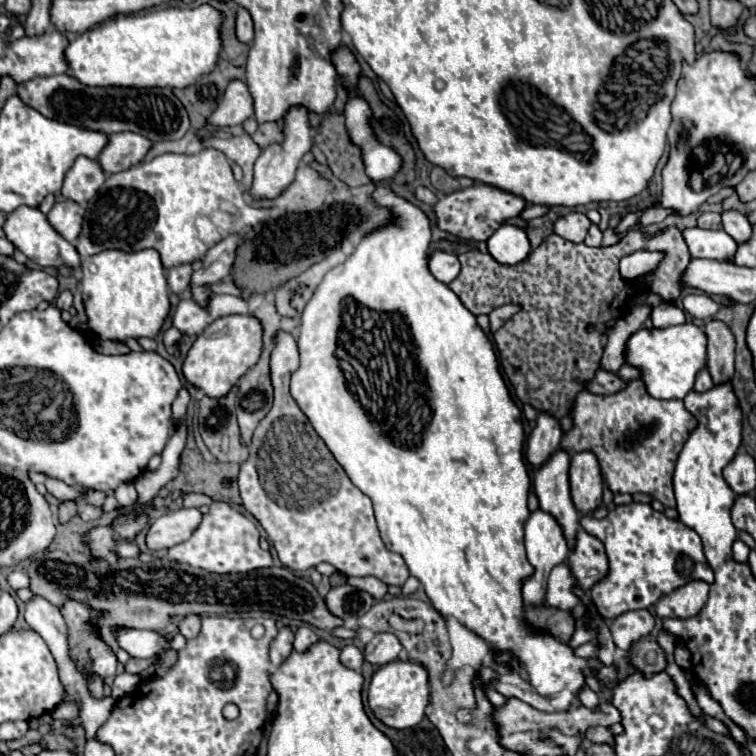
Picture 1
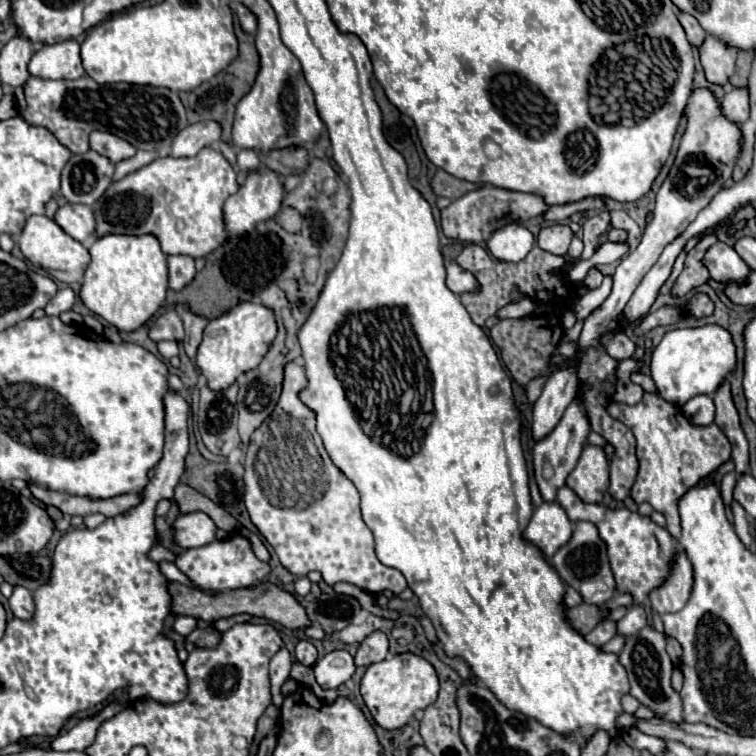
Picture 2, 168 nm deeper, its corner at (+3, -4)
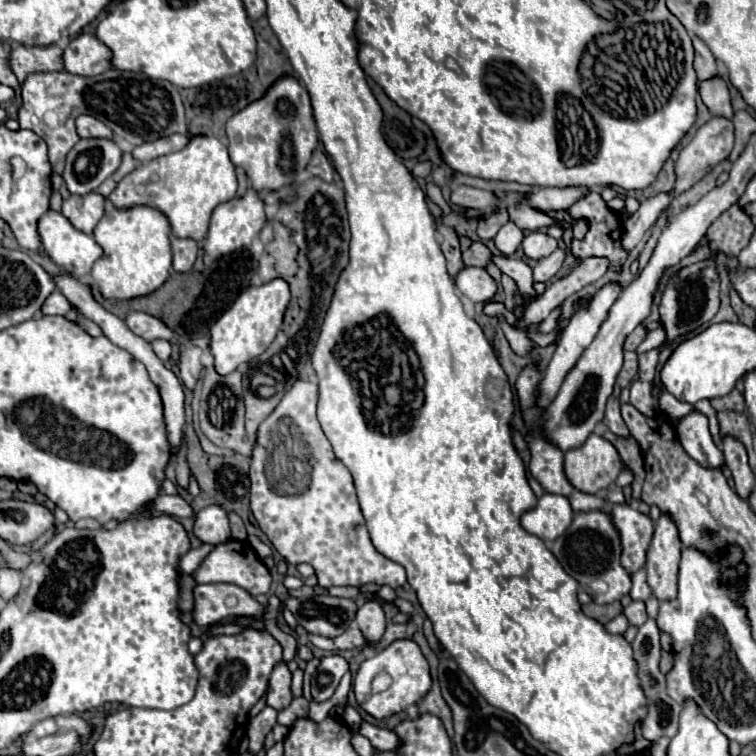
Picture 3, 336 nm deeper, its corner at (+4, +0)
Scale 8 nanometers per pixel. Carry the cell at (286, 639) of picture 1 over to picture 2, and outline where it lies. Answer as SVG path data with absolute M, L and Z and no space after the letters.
M281 648L271 660L271 666L269 666L271 668L271 704L275 708L281 708L281 704L285 700L285 696L281 694L281 686L289 678L291 664L293 664L293 660L291 660L287 648Z

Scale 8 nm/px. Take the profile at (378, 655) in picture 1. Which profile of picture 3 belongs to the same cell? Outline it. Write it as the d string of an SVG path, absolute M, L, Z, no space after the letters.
M366 592L366 602L362 608L358 608L356 620L366 638L366 646L376 646L384 636L386 616L382 604L374 598L374 592Z

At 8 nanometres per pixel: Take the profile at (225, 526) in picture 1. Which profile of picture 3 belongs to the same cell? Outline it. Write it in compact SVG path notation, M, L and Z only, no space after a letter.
M228 540L222 544L216 544L214 550L200 562L198 570L192 574L192 578L198 584L210 584L210 582L228 582L244 588L252 596L266 594L270 588L270 570L266 568L264 562L260 562L258 554L248 542L238 542L238 540Z

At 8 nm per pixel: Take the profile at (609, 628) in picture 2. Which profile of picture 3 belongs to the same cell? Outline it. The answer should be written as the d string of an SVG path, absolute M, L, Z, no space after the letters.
M618 614L618 616L612 618L610 622L606 622L604 628L606 628L610 634L624 634L626 628L628 628L628 620L626 620L624 614Z

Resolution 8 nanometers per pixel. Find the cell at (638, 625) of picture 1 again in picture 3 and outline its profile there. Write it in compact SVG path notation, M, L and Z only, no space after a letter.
M630 602L630 606L624 610L624 614L626 614L630 626L640 626L640 624L644 624L648 620L644 602Z

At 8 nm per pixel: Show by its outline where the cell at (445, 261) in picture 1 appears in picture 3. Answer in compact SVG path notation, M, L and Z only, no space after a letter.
M462 268L454 276L454 284L472 302L488 302L496 292L496 282L484 268Z

